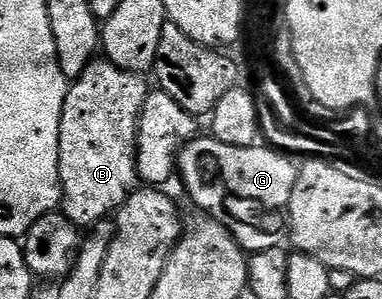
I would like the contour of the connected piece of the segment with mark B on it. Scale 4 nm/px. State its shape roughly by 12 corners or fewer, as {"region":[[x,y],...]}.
{"region":[[94,58],[59,121],[60,214],[116,216],[151,90]]}

